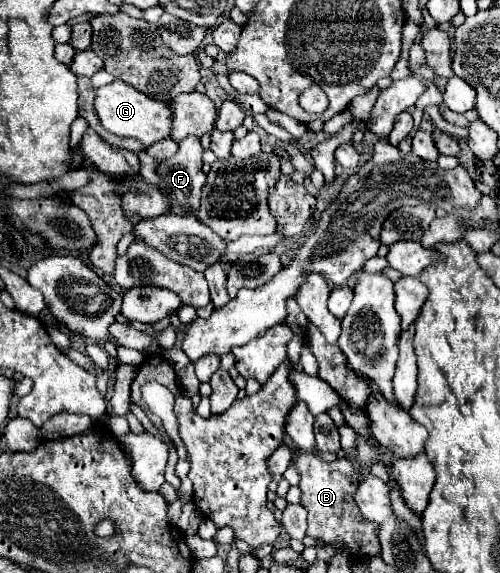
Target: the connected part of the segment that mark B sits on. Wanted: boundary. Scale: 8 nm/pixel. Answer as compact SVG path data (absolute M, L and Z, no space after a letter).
M293 448L291 464L297 468L301 482L301 504L309 512L307 522L307 536L321 538L327 544L335 548L347 546L347 550L353 556L379 556L381 546L377 542L375 524L369 524L361 512L357 512L357 504L353 500L353 492L359 484L359 474L355 472L353 464L347 458L337 458L333 462L325 462L319 456L311 452L301 452L299 448Z

